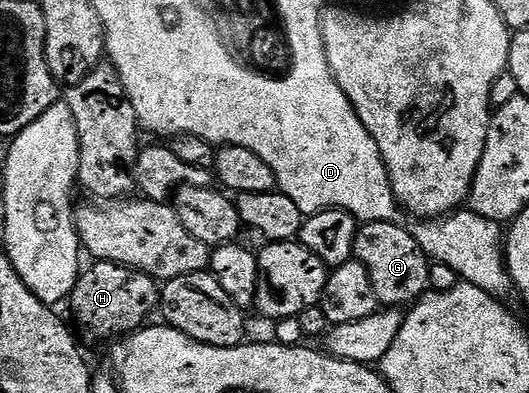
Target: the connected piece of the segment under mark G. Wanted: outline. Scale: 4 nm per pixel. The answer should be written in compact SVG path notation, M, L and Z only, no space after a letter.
M400 222L361 223L356 229L352 251L355 260L362 262L362 266L366 266L366 274L370 274L377 301L394 309L415 304L429 291L428 279L432 269L430 258L422 246L418 246L411 231L402 225Z

